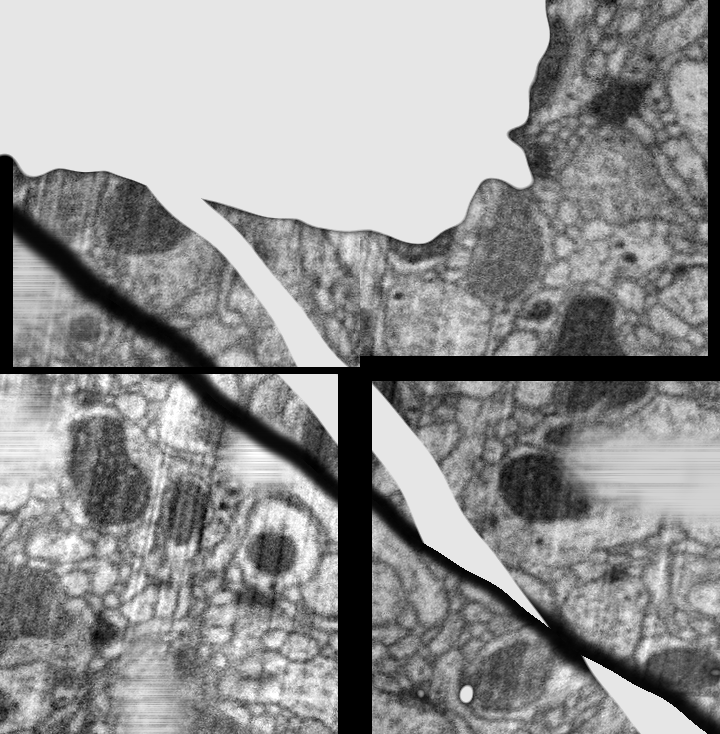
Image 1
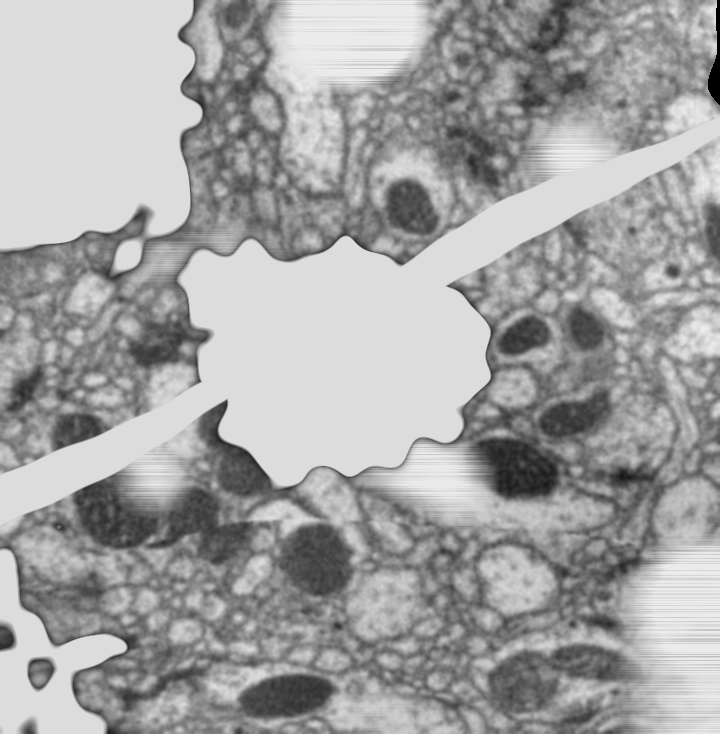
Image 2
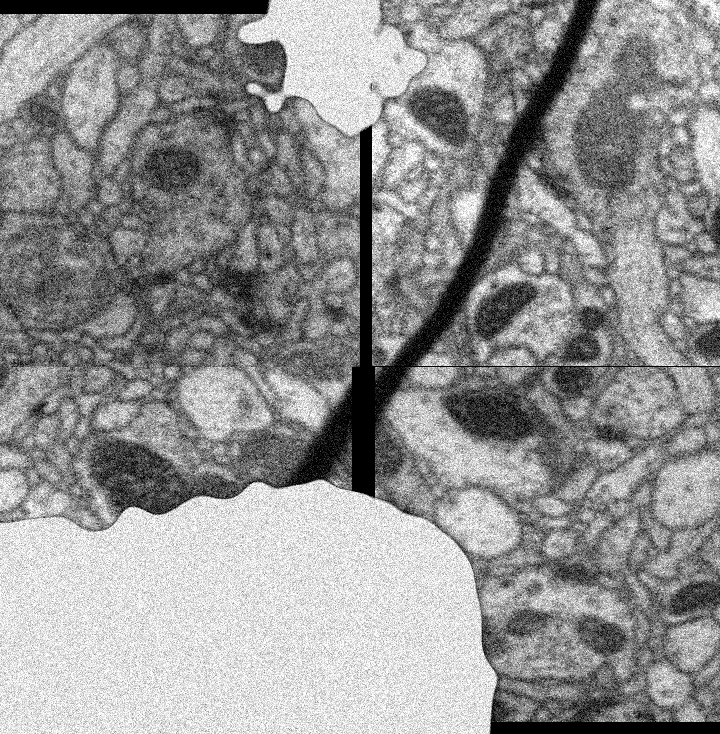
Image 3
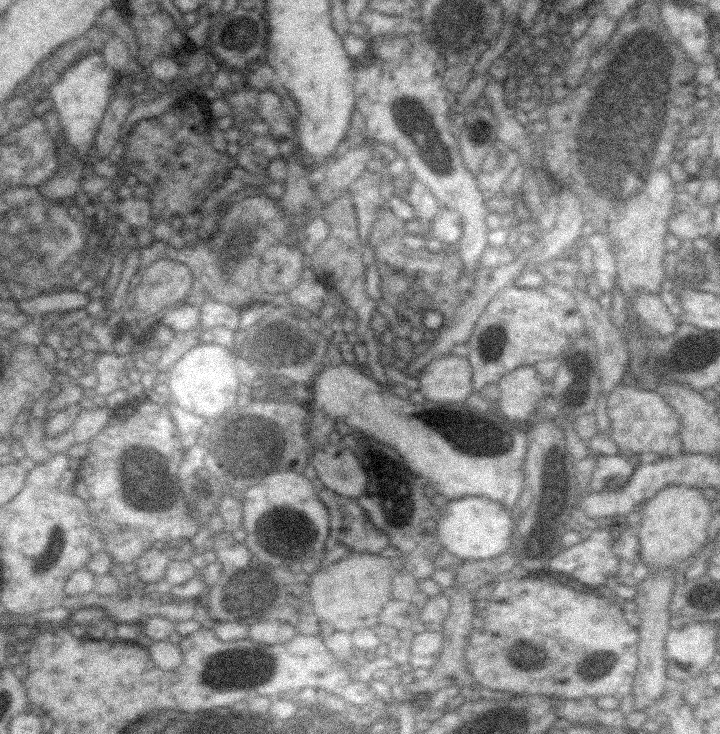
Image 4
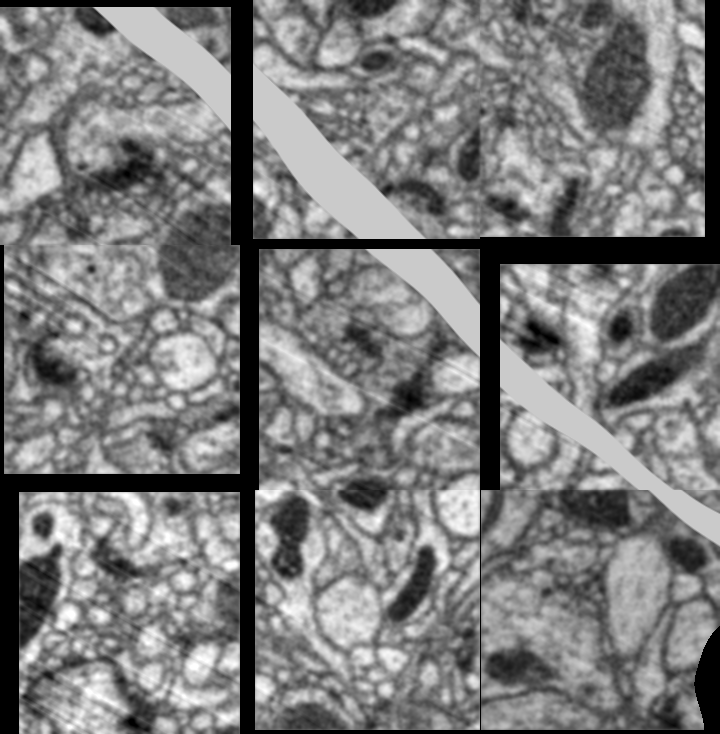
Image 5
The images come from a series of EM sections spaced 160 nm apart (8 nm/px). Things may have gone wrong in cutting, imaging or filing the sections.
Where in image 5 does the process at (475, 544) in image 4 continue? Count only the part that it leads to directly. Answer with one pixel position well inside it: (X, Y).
(470, 500)

